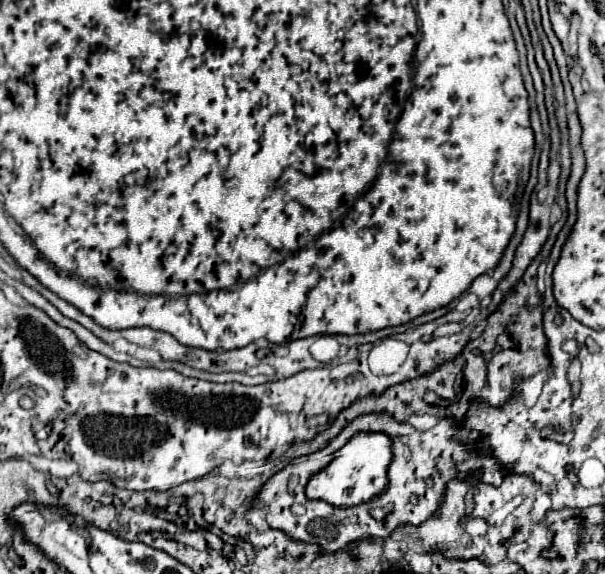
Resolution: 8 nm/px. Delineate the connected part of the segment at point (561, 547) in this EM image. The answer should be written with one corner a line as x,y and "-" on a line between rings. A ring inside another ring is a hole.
568,518
564,522
552,524
552,544
542,552
542,558
566,558
568,554
576,554
580,540
580,518

